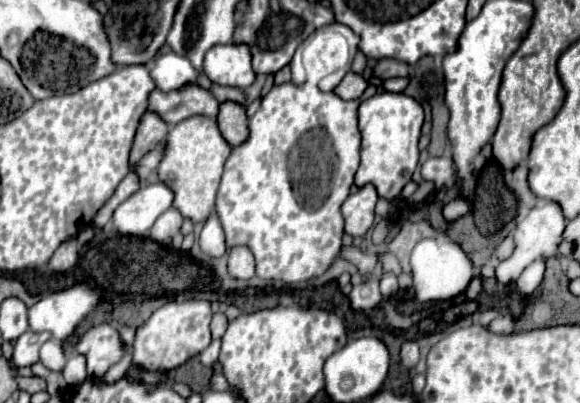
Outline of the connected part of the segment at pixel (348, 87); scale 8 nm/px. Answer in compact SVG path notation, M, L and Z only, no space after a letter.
M348 72L344 76L344 80L336 86L336 94L342 98L342 100L360 100L360 96L364 94L364 90L368 88L368 80L364 80L360 74L354 74L354 72Z

